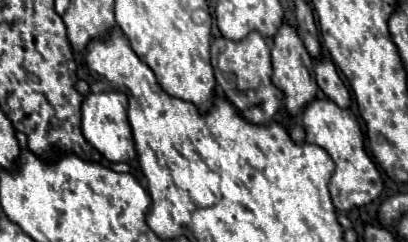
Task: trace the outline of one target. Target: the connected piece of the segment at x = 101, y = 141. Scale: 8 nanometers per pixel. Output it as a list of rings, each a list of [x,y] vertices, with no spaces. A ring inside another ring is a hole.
[[[121,92],[89,94],[83,102],[83,134],[109,162],[131,162],[137,158],[131,126],[127,120],[127,96]]]

